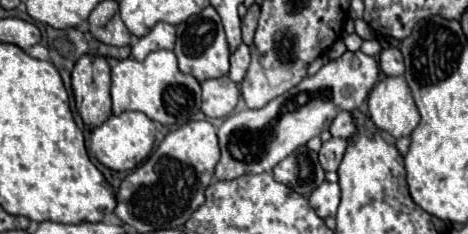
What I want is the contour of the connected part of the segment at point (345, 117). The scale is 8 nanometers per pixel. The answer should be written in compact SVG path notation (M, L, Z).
M340 112L330 124L332 138L350 138L354 132L356 132L356 126L354 126L354 118L350 112Z

